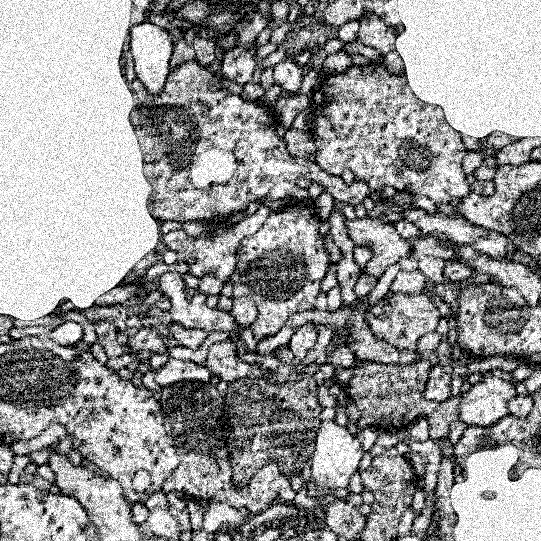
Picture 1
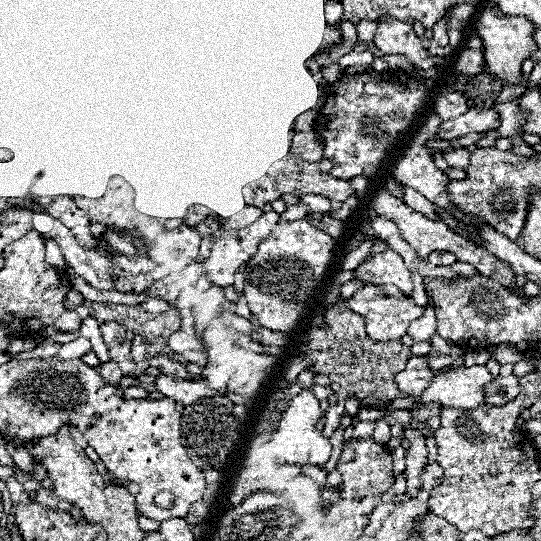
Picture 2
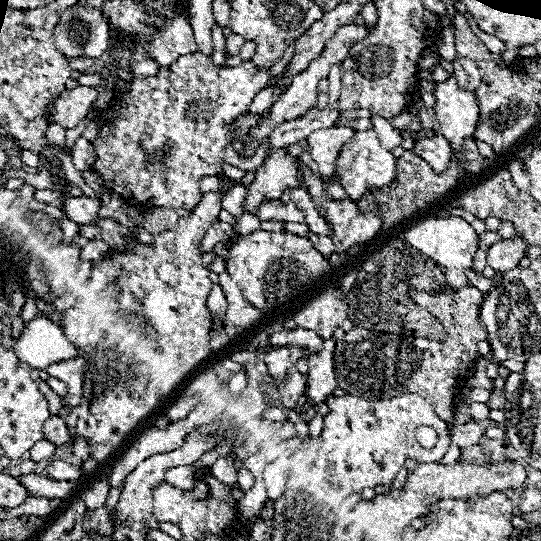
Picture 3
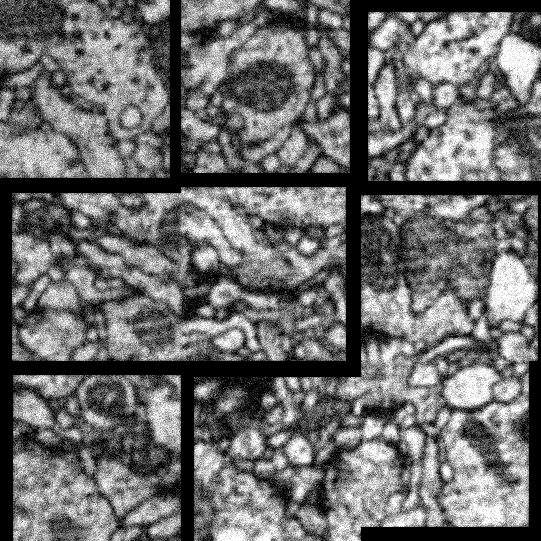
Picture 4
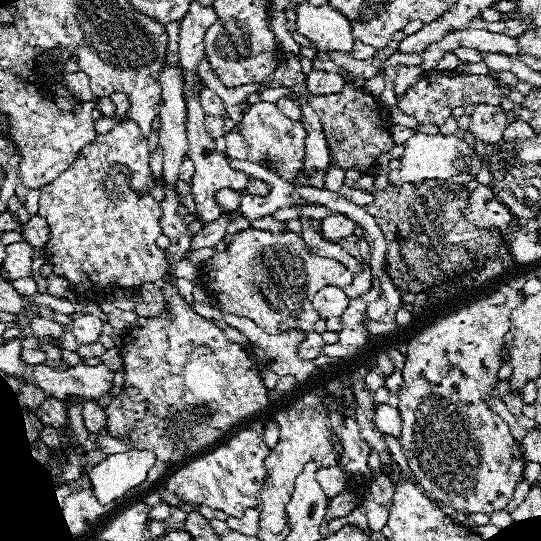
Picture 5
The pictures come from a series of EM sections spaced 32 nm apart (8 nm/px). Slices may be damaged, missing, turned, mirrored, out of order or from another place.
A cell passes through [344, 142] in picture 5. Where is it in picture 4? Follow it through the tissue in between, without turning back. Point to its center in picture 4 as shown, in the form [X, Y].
[375, 379]

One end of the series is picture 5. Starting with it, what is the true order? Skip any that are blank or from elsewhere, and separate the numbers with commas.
5, 1, 4, 3, 2

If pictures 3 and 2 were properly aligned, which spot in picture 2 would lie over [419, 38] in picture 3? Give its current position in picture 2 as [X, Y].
[526, 341]

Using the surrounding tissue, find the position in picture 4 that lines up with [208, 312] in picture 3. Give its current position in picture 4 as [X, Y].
[211, 23]

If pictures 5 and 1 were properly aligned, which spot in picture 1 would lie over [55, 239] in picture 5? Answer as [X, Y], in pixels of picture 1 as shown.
[386, 77]

